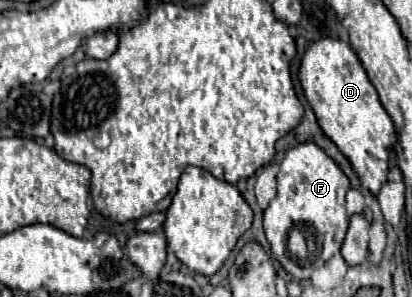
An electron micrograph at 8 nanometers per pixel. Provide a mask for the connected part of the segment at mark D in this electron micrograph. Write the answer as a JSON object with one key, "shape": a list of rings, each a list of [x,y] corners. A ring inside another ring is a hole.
{"shape":[[[324,36],[308,44],[298,72],[306,100],[310,102],[316,120],[324,134],[340,148],[340,152],[352,162],[362,186],[372,194],[378,194],[386,182],[386,172],[394,166],[396,132],[390,116],[378,100],[378,92],[368,80],[358,56],[348,42],[340,38]]]}

